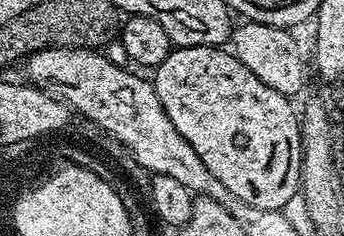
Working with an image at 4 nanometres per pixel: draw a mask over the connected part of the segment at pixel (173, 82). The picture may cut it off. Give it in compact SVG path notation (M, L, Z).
M216 46L170 50L151 81L179 136L199 152L207 172L247 204L282 211L301 185L301 123L288 97L263 84L236 55Z

